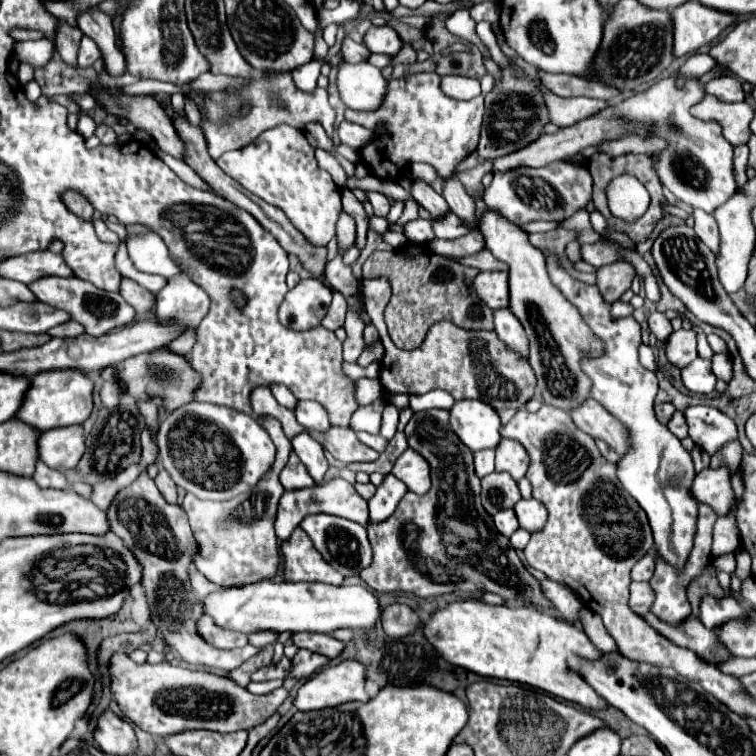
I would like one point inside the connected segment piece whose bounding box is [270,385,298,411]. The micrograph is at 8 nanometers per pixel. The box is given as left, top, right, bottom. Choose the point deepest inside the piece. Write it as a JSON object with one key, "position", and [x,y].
{"position":[282,395]}

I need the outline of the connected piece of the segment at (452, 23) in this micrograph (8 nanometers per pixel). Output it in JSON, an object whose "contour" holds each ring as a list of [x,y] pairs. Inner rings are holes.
{"contour":[[[460,9],[460,11],[452,13],[450,19],[446,19],[446,27],[448,27],[450,33],[454,33],[454,35],[458,35],[458,37],[464,37],[464,39],[472,41],[474,45],[478,45],[480,51],[482,51],[482,55],[488,55],[488,51],[484,49],[484,45],[482,45],[480,39],[476,37],[476,31],[474,31],[476,23],[474,23],[474,19],[470,19],[468,9]]]}

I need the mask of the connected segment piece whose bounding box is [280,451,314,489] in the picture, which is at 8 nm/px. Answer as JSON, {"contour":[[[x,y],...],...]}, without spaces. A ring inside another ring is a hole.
{"contour":[[[294,451],[290,453],[290,459],[280,473],[280,483],[284,485],[284,489],[302,489],[314,485],[314,479],[306,475],[306,467],[302,467],[302,461],[298,459],[298,455],[294,455]]]}

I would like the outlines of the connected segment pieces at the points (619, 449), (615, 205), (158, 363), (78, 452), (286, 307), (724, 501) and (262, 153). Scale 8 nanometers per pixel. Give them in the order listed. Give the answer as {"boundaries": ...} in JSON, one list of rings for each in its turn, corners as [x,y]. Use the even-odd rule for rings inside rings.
{"boundaries":[[[[586,399],[586,403],[570,409],[570,417],[574,419],[578,429],[594,439],[606,441],[616,453],[624,455],[628,451],[626,429],[594,399]]],[[[620,175],[612,179],[612,183],[606,189],[606,195],[612,215],[624,221],[638,219],[650,205],[650,195],[646,187],[630,175]]],[[[168,349],[142,353],[136,357],[130,357],[118,365],[120,369],[120,381],[124,383],[126,393],[130,393],[134,399],[146,399],[148,395],[158,397],[164,401],[168,411],[174,411],[182,403],[192,401],[192,391],[198,387],[200,379],[190,367],[188,359],[184,355],[176,355]]],[[[80,425],[58,427],[38,437],[38,461],[56,471],[76,467],[84,455],[84,435]]],[[[302,279],[286,293],[280,305],[280,321],[292,329],[304,331],[320,325],[332,303],[332,287],[320,279]]],[[[708,467],[700,471],[694,479],[692,493],[700,503],[708,503],[718,515],[726,515],[734,501],[730,467]]],[[[282,123],[280,127],[272,127],[270,131],[258,135],[254,143],[236,151],[228,151],[216,163],[242,185],[246,181],[246,189],[250,193],[282,209],[292,225],[314,247],[326,247],[336,235],[336,223],[342,211],[340,191],[330,173],[318,167],[314,147],[310,147],[304,131]]]]}

